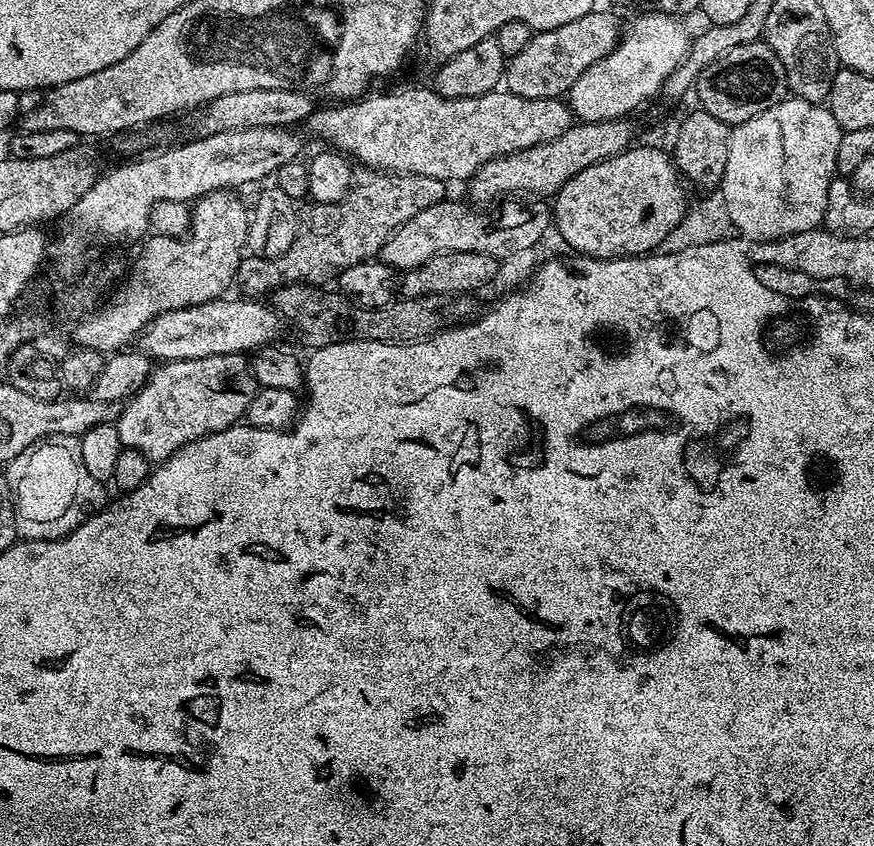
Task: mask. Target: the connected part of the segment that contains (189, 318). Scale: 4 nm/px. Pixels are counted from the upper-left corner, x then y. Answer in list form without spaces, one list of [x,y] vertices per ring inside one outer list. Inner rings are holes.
[[[221,298],[202,302],[182,310],[170,310],[160,314],[145,326],[138,337],[139,351],[160,362],[210,358],[218,354],[251,353],[253,350],[271,345],[280,336],[282,317],[267,303],[256,298],[228,300]]]

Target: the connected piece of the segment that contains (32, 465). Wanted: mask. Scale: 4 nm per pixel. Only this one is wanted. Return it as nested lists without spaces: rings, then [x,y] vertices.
[[[49,436],[47,440],[33,444],[8,461],[2,475],[8,480],[19,517],[17,537],[25,540],[60,540],[110,500],[104,493],[105,485],[82,466],[82,446],[78,436]]]

